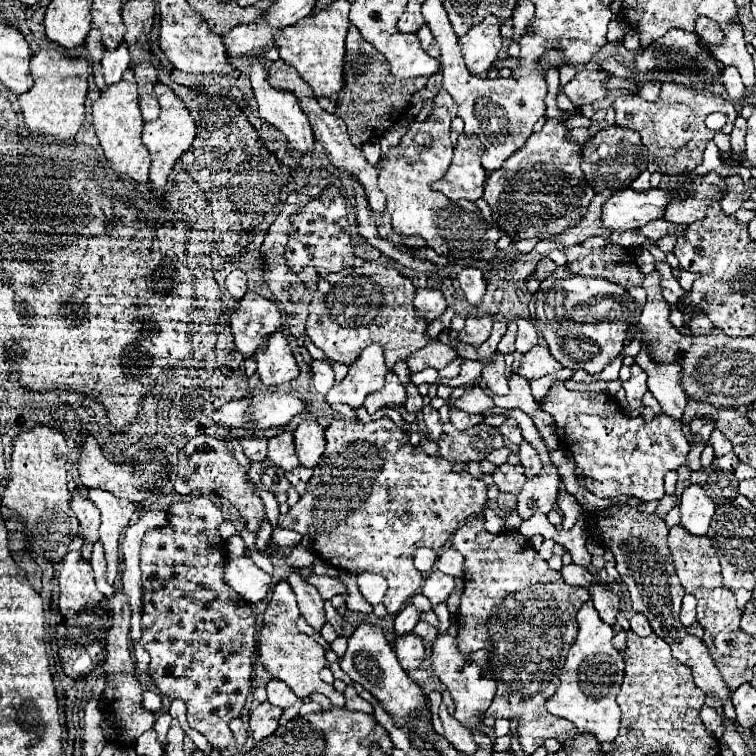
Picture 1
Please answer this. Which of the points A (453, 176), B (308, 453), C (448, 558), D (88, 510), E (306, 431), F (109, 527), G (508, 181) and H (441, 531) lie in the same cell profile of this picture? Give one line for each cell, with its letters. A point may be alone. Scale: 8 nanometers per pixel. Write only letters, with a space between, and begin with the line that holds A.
A
B E
C
D
F
G
H

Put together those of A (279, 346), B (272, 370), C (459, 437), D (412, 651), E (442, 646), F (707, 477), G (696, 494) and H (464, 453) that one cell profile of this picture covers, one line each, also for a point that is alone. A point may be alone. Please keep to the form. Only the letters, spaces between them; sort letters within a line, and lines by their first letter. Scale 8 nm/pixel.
A B
C H
D
E
F
G

